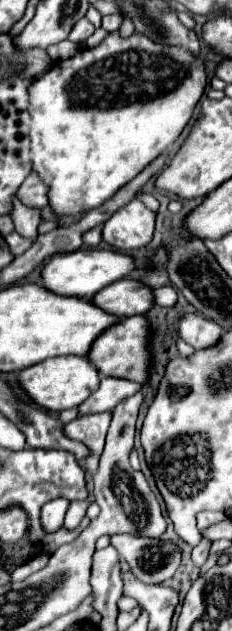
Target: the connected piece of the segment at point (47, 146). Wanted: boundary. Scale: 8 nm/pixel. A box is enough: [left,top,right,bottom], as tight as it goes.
[29,32,205,216]

